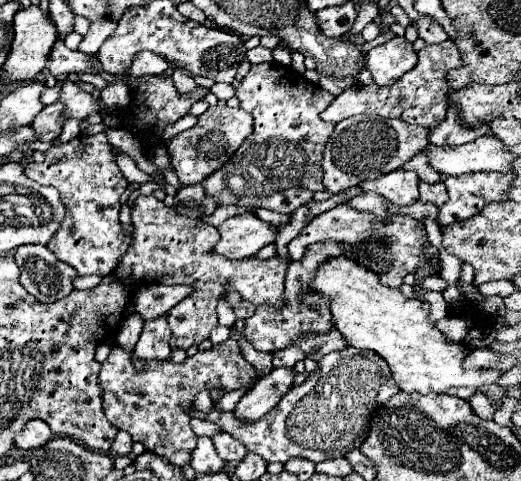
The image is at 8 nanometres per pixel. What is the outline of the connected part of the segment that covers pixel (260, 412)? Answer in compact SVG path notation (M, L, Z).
M274 368L270 374L262 376L236 404L236 418L246 424L260 420L292 388L294 376L296 372L292 368Z

